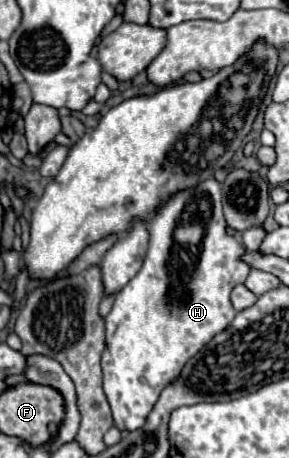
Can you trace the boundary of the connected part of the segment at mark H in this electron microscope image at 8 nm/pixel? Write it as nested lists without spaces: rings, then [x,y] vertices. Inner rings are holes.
[[[209,178],[201,182],[195,188],[183,190],[177,196],[173,196],[167,204],[159,208],[159,212],[149,220],[149,248],[143,260],[143,266],[135,278],[129,280],[129,284],[115,296],[115,304],[105,318],[105,352],[101,356],[103,366],[103,390],[109,400],[113,422],[121,432],[133,432],[145,426],[153,406],[157,404],[157,398],[177,374],[181,374],[181,366],[195,356],[199,350],[203,350],[215,334],[225,330],[225,326],[235,318],[235,310],[229,302],[229,294],[237,284],[243,284],[251,266],[243,260],[245,246],[239,238],[233,238],[227,234],[227,224],[223,218],[223,206],[221,206],[221,186],[215,178]],[[199,218],[203,222],[203,240],[201,240],[201,254],[199,262],[193,270],[193,274],[187,274],[185,268],[169,270],[169,258],[171,258],[171,246],[175,244],[173,232],[177,224],[183,220],[195,220]]]

